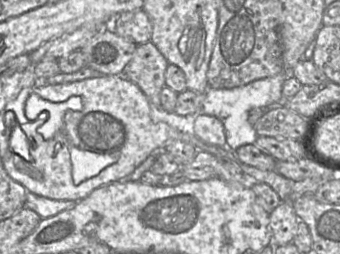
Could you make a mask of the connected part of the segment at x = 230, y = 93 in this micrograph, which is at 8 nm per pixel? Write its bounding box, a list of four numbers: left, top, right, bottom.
[201,71,290,151]

